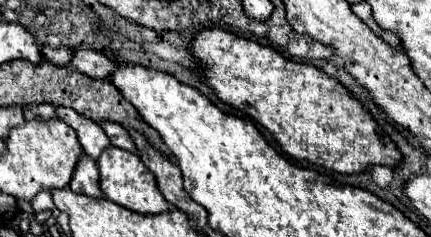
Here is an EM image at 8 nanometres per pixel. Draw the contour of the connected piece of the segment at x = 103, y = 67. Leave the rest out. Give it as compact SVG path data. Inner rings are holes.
M79 46L73 52L75 54L71 60L71 66L91 78L109 78L113 74L113 70L117 70L117 64L111 62L107 56L103 56L97 50Z

